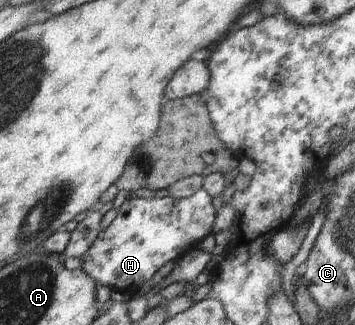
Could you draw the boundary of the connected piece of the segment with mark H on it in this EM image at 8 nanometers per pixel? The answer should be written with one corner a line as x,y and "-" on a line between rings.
204,188
187,198
131,198
125,200
117,209
115,219
103,231
98,233
94,243
80,257
81,269
85,270
99,287
106,285
111,290
122,293
137,293
144,283
165,263
178,261
212,232
212,224
217,214
212,206
212,198

